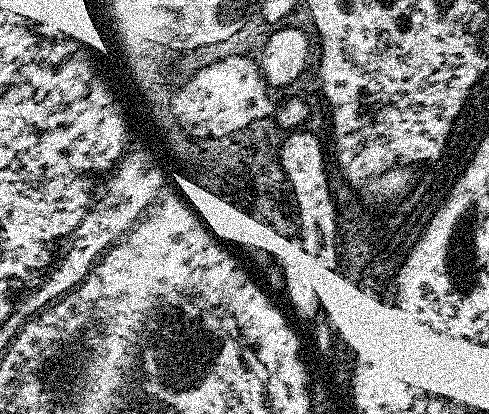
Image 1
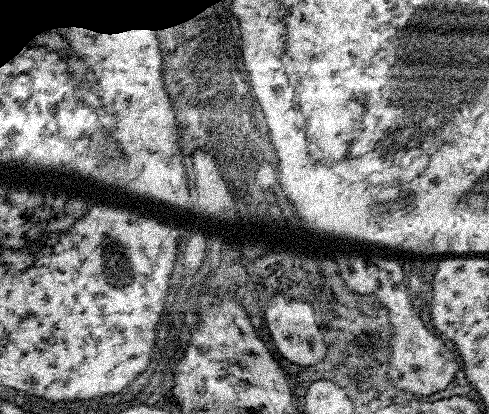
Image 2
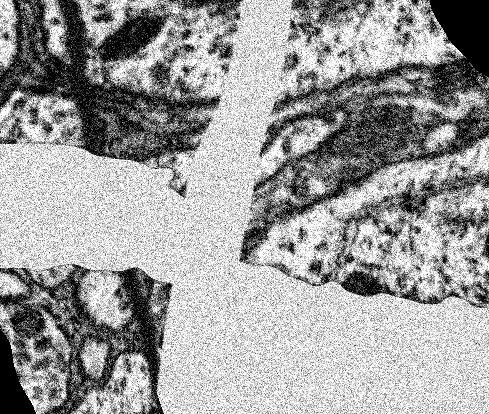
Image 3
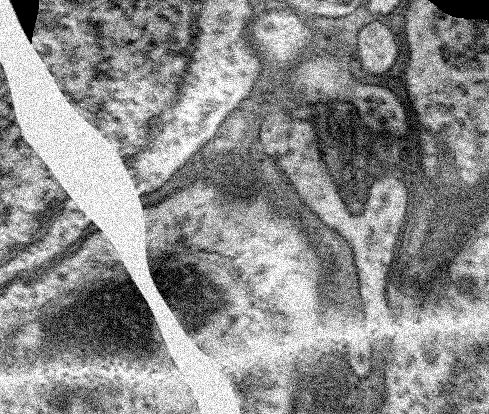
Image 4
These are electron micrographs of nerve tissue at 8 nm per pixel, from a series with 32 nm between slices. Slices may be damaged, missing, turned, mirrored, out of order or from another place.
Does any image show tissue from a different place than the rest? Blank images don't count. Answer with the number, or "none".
none

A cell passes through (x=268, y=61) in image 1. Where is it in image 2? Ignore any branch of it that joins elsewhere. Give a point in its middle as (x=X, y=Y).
(x=326, y=405)

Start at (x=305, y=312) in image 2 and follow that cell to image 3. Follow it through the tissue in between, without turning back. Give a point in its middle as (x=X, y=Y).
(x=105, y=296)

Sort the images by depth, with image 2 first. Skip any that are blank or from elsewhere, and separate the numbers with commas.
2, 4, 3, 1

